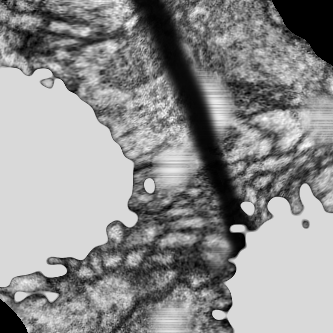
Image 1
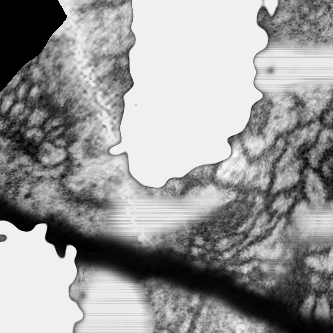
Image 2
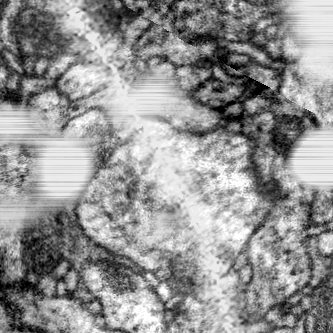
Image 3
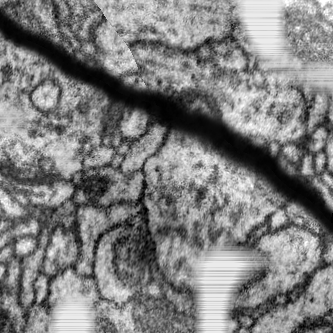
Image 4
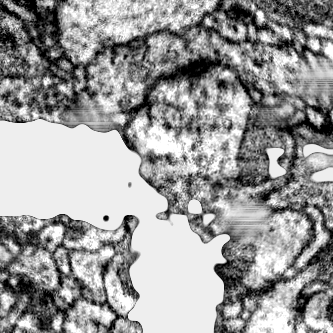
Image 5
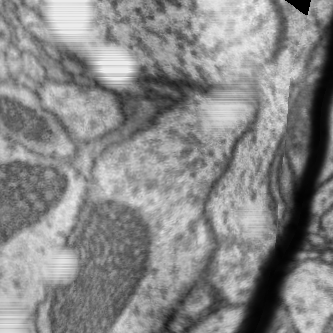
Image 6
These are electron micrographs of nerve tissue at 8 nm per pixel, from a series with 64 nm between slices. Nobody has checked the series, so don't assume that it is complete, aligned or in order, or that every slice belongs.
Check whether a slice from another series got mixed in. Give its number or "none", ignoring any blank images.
6

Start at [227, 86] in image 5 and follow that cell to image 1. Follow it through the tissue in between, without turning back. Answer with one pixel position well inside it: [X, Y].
[157, 98]

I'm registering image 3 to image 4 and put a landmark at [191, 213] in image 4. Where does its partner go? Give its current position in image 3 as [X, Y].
[137, 196]

